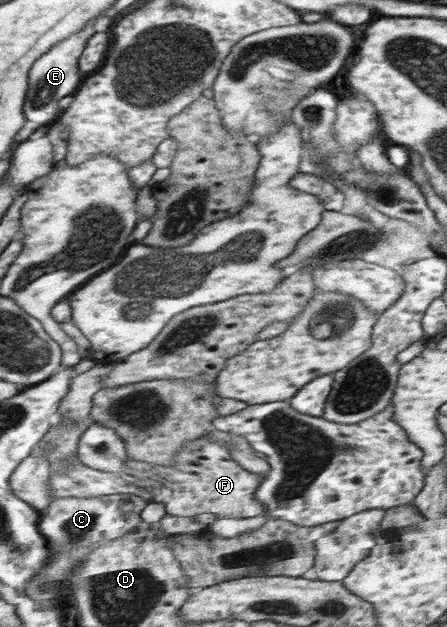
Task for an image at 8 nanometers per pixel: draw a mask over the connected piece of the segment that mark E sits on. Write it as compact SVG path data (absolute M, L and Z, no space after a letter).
M97 17L97 19L93 19L93 21L89 21L87 25L89 25L89 29L85 29L85 33L81 33L81 35L77 35L77 37L69 37L63 45L57 45L55 49L53 49L53 53L47 53L41 61L37 61L35 67L33 67L33 81L31 81L31 93L29 93L29 99L27 99L26 109L27 116L29 121L37 121L37 123L41 123L41 125L46 125L47 123L55 123L59 117L62 117L65 110L61 108L61 99L65 99L65 97L69 97L69 95L75 95L78 89L81 87L81 81L83 81L83 75L81 75L81 66L80 61L85 53L85 47L87 47L87 43L89 43L89 39L95 35L95 31L97 31L97 20L101 17Z

